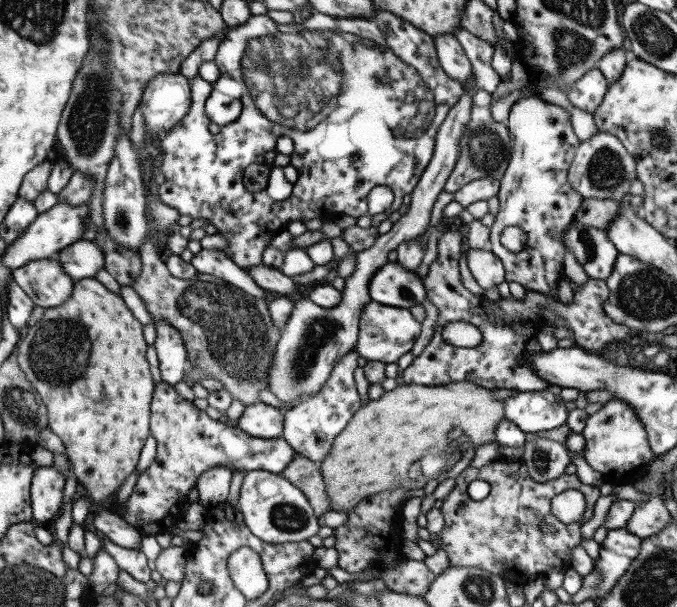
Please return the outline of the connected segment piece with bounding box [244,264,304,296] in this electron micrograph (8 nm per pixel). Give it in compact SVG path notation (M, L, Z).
M263 264L262 266L244 268L244 272L248 276L252 276L253 282L256 282L256 285L262 289L282 294L282 296L304 295L304 290L294 282L292 277L284 275L274 267L267 267Z

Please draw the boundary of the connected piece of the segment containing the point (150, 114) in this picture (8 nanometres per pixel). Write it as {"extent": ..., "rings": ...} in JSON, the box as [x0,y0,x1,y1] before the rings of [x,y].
{"extent":[140,73,191,139],"rings":[[[181,73],[157,74],[147,82],[140,102],[147,132],[161,139],[186,116],[191,104],[191,88],[186,77]]]}

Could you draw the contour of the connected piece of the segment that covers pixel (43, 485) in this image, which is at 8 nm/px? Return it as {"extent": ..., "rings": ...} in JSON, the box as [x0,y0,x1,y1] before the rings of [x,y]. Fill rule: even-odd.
{"extent":[30,466,65,523],"rings":[[[40,466],[35,470],[30,484],[30,504],[34,520],[45,523],[58,516],[65,480],[64,475],[53,466]]]}

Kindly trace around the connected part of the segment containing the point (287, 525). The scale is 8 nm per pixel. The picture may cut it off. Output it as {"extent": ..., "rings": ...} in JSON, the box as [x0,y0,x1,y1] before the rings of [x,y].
{"extent":[238,470,318,544],"rings":[[[251,470],[245,473],[239,493],[238,507],[244,522],[254,536],[267,544],[307,541],[318,534],[318,517],[306,495],[281,474],[265,470]]]}

